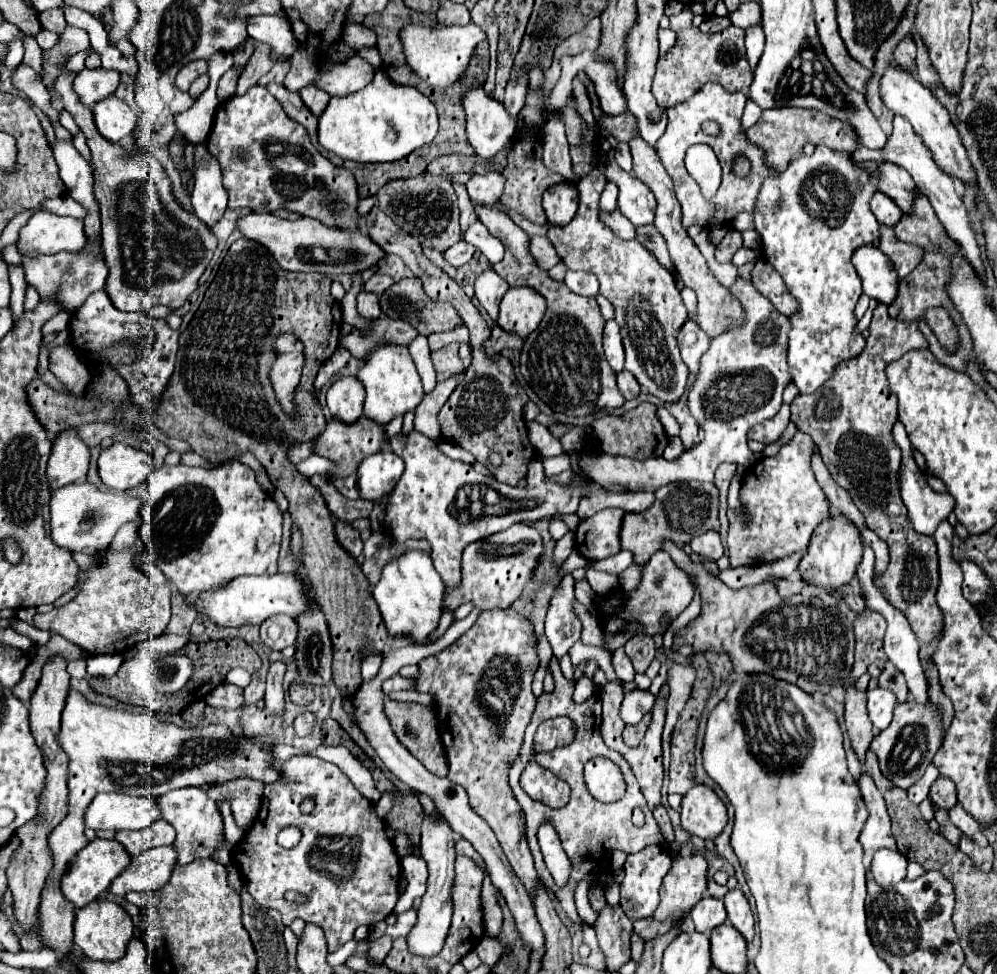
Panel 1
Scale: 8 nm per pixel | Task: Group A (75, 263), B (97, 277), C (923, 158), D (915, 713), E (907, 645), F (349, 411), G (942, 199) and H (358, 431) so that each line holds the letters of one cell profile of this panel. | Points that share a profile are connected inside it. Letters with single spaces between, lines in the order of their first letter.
A B
C G
D
E
F
H

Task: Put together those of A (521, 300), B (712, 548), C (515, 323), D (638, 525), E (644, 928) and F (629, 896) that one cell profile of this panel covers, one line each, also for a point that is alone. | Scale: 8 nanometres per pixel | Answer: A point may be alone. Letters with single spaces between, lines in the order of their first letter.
A C
B
D
E
F

